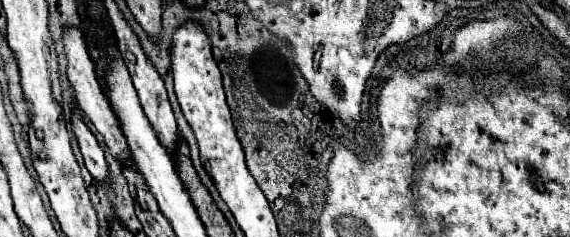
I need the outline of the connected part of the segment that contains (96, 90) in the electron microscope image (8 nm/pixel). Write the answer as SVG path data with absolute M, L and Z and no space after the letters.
M66 28L64 30L64 46L66 46L66 58L68 58L68 66L66 66L66 74L70 84L76 90L76 102L82 108L82 112L86 112L88 120L96 126L96 130L106 138L108 148L112 150L112 154L116 156L116 160L130 160L130 150L126 144L126 138L122 134L122 130L118 128L118 120L114 116L114 110L110 106L110 102L106 100L106 96L102 94L102 88L96 80L96 72L94 72L94 62L88 56L88 48L86 48L86 40L82 36L80 28Z

